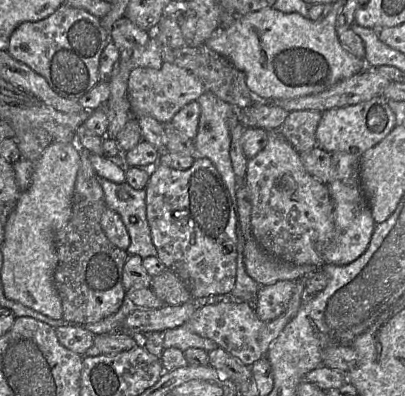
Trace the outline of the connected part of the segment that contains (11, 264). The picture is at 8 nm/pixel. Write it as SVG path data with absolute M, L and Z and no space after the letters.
M53 142L33 166L31 184L21 193L4 228L1 280L6 298L58 320L63 319L63 310L54 283L58 265L54 238L72 215L74 188L81 166L81 149L76 143Z

